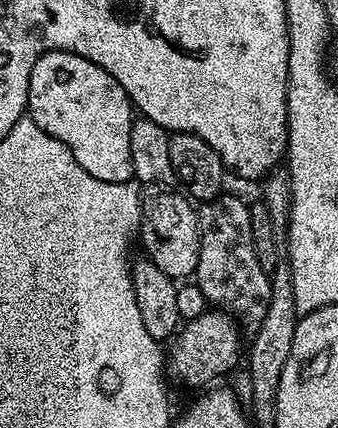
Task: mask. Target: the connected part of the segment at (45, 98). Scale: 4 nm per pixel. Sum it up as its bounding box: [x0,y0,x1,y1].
[26,50,134,182]

